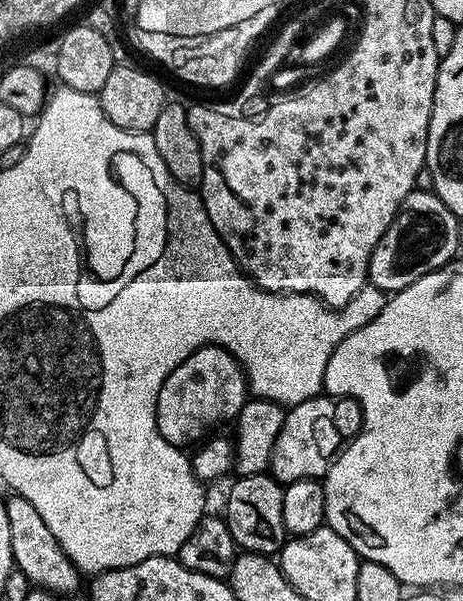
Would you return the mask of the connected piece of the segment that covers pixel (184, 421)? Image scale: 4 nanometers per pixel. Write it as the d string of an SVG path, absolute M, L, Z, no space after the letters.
M222 346L199 348L191 358L183 360L183 364L179 364L167 380L161 382L159 429L163 440L173 446L189 448L213 432L208 430L224 422L232 423L251 397L249 383L245 379L244 370L234 363L231 352Z

